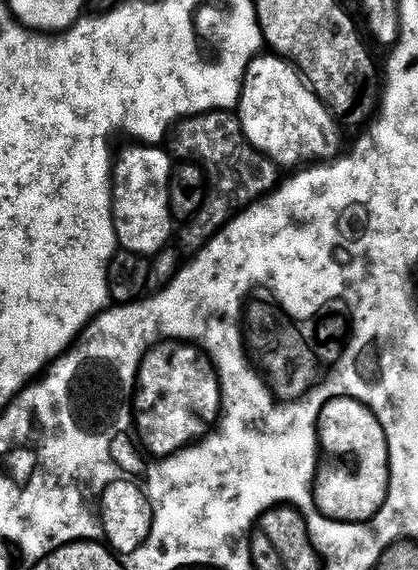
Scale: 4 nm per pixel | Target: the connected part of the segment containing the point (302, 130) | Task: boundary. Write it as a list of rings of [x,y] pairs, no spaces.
[[[259,56],[250,64],[249,81],[247,81],[240,103],[240,117],[242,127],[246,133],[246,139],[266,155],[271,162],[279,167],[296,166],[302,168],[307,164],[322,164],[327,160],[339,157],[338,149],[342,146],[342,134],[338,131],[339,119],[335,117],[329,106],[319,98],[301,74],[286,61],[277,56]]]

